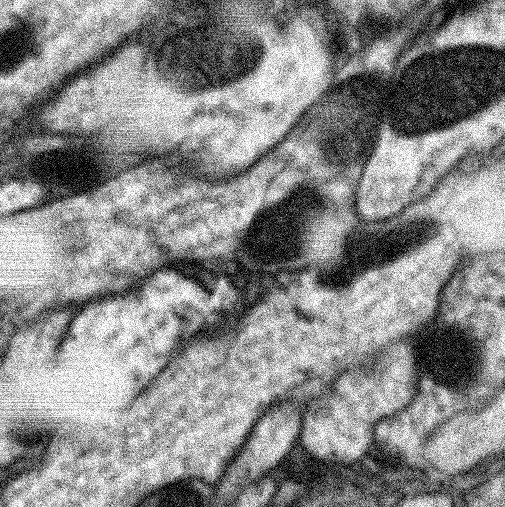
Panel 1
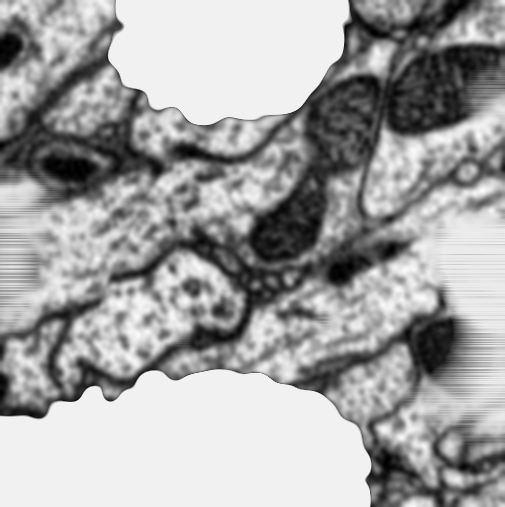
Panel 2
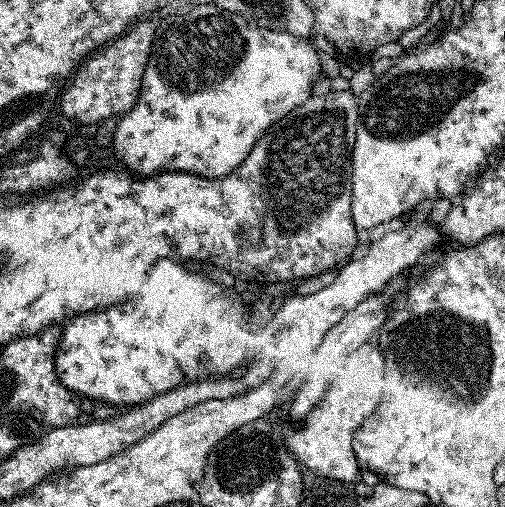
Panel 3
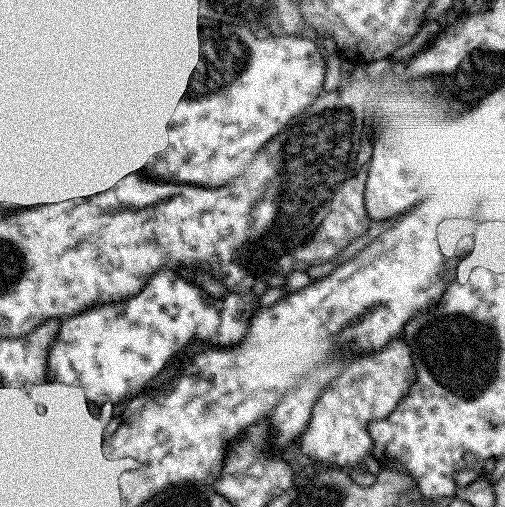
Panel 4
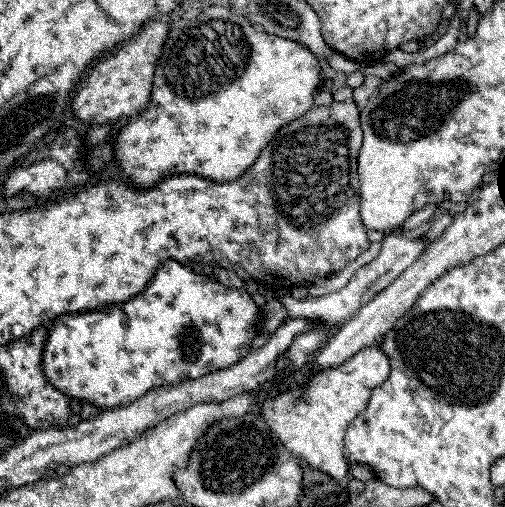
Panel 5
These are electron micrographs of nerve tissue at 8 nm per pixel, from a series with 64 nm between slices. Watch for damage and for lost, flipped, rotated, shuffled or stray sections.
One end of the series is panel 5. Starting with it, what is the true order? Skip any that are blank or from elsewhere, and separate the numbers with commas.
5, 3, 4, 2, 1

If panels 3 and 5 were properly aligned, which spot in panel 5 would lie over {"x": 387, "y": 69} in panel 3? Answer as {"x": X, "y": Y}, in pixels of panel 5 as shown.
{"x": 395, "y": 72}

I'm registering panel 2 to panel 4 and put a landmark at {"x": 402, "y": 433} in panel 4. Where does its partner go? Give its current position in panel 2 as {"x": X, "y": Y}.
{"x": 400, "y": 432}

